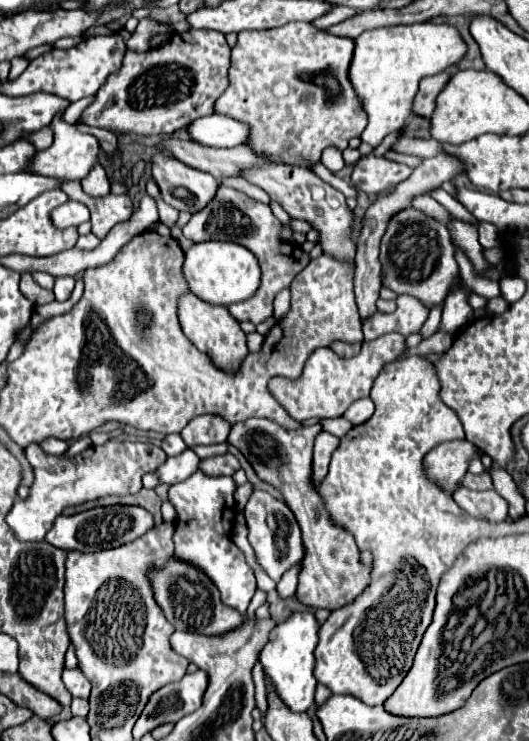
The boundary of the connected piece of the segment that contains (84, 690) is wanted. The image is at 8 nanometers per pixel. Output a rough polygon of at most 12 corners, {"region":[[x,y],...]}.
{"region":[[64,669],[64,685],[72,697],[86,699],[90,681],[76,669]]}

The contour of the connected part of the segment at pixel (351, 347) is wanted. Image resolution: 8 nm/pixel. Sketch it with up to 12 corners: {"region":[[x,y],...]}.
{"region":[[335,341],[330,347],[340,357],[354,357],[362,343]]}

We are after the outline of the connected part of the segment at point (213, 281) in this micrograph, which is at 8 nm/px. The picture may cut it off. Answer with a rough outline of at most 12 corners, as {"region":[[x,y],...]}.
{"region":[[230,241],[184,251],[188,289],[212,305],[252,297],[256,257]]}

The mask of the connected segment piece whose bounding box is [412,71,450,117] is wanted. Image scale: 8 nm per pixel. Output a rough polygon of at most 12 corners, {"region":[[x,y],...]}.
{"region":[[450,71],[420,81],[412,113],[430,117]]}

